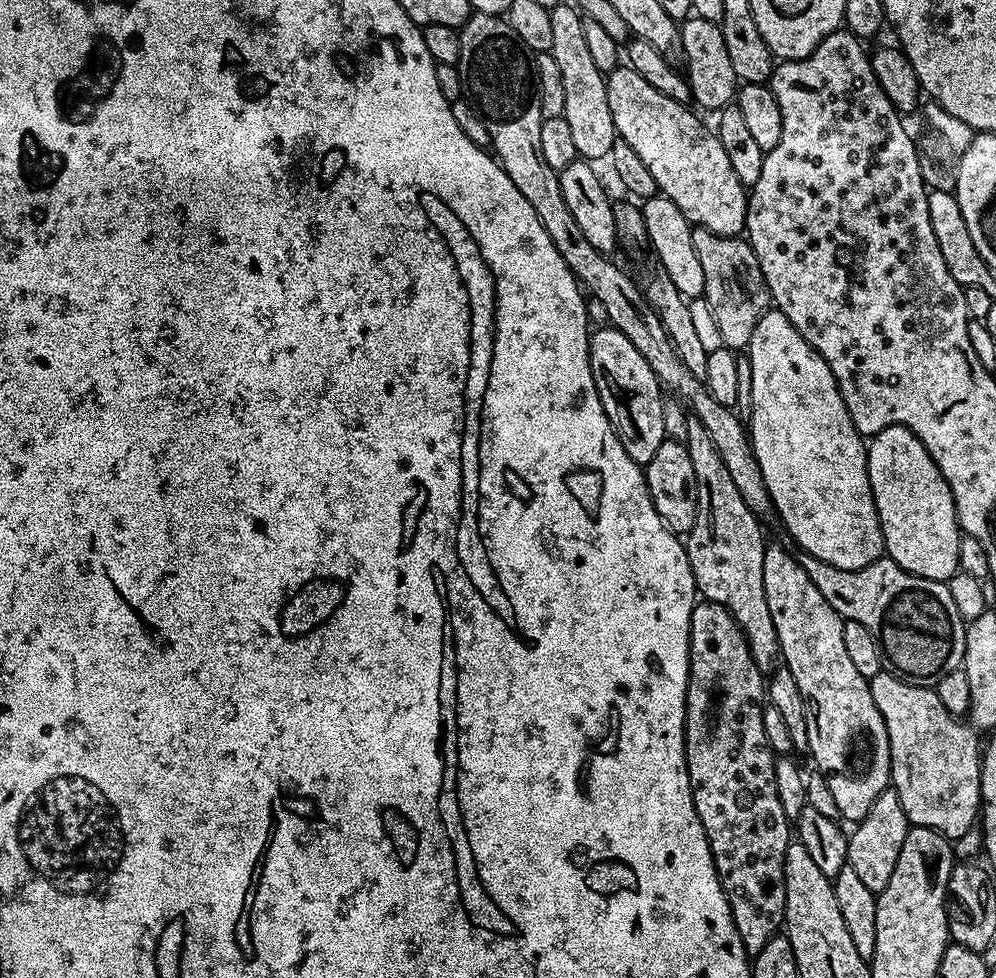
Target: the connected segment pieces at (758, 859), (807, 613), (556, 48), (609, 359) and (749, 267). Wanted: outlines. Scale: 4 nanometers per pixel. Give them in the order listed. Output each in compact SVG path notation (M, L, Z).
M701 599L694 606L690 618L684 761L688 767L696 813L712 845L717 869L722 870L722 883L734 926L738 926L742 946L749 957L756 956L758 950L762 950L762 946L781 931L785 912L785 854L792 842L792 826L778 798L777 757L766 738L765 707L766 676L754 662L744 632L730 610Z
M769 543L764 549L764 557L762 558L762 582L766 586L766 606L770 606L770 618L774 618L774 630L778 634L780 656L790 670L790 674L794 674L794 682L798 682L798 690L802 690L802 698L806 702L806 730L810 734L810 742L808 743L810 757L812 756L813 762L816 763L815 767L826 778L826 782L830 786L830 794L834 794L834 802L838 806L841 817L845 821L848 819L852 820L851 822L859 822L870 810L870 806L874 806L874 798L878 798L878 794L889 791L892 778L890 738L886 734L886 722L882 722L882 714L878 714L878 706L874 706L869 677L858 674L854 662L846 655L846 646L842 639L844 617L837 614L834 606L830 606L830 602L826 602L826 598L822 598L818 586L814 586L814 582L810 582L810 574L806 574L806 570L802 570L799 559L795 555L792 557L780 544Z
M558 2L550 10L551 53L558 62L558 74L562 74L562 91L566 93L564 117L570 126L577 157L597 162L611 157L612 147L618 139L614 126L614 114L610 114L608 81L605 73L594 66L594 58L586 43L585 17L571 3Z
M600 326L591 333L588 342L590 354L590 370L594 374L594 386L598 390L598 398L602 402L602 410L612 423L612 428L618 434L626 454L634 458L634 462L647 466L650 458L662 446L666 439L663 428L663 402L665 393L660 387L660 379L654 374L650 362L638 354L638 349L626 334L617 328Z
M696 226L693 227L692 237L698 262L702 262L702 275L706 277L702 299L712 311L718 334L722 334L722 345L733 350L747 349L754 334L754 326L758 326L762 314L770 308L770 297L762 266L751 244L740 236L719 236Z

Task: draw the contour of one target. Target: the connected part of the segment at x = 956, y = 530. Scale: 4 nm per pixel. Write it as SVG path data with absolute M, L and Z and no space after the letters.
M890 426L866 444L868 450L868 477L874 494L874 502L880 519L880 529L884 535L884 552L887 559L907 572L922 578L947 582L958 571L958 546L962 529L956 517L954 494L934 458L922 446L922 442L906 426Z

